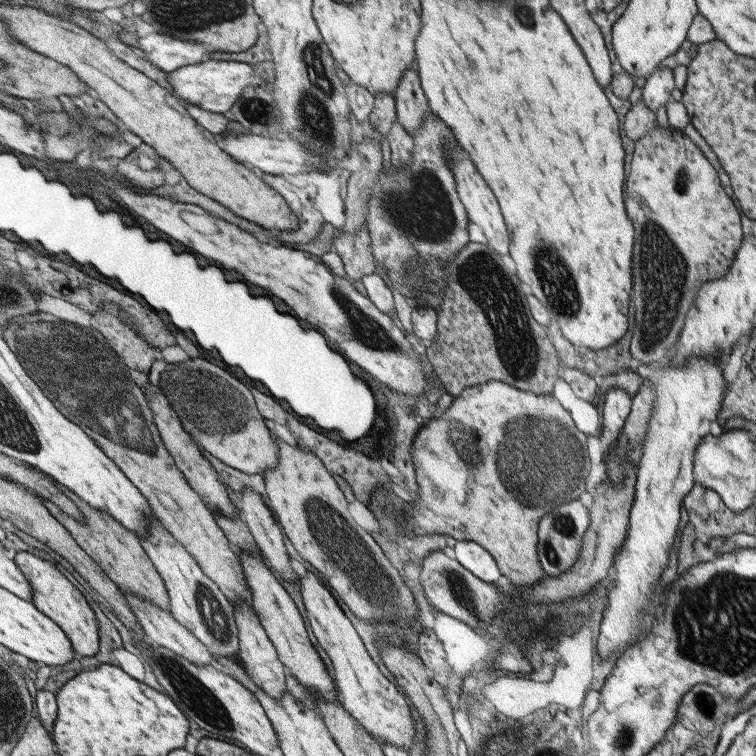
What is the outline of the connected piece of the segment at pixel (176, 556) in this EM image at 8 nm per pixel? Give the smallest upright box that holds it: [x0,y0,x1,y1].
[140,519,239,657]

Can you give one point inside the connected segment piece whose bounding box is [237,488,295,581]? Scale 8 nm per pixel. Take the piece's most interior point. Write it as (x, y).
(254, 514)

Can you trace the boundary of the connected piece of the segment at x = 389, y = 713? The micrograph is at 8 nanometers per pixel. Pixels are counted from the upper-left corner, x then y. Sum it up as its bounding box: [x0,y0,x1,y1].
[298,572,415,748]

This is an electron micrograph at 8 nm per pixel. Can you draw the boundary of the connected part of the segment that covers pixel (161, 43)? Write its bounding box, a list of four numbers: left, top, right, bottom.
[138,32,209,73]

